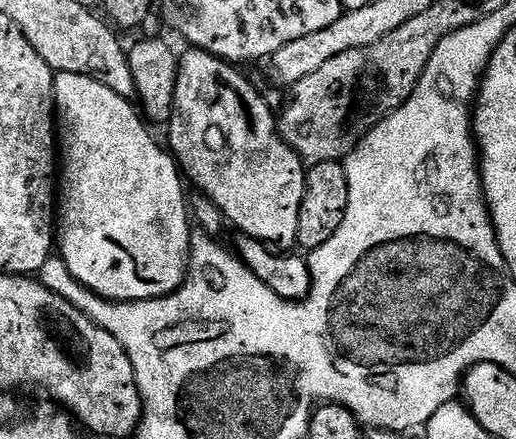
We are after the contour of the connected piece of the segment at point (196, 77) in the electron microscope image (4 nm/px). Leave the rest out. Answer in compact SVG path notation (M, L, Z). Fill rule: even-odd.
M187 49L187 54L181 55L178 63L178 79L176 80L176 96L174 97L174 115L169 120L168 129L170 129L170 146L173 157L176 159L181 173L185 175L194 185L193 189L199 194L204 194L212 199L216 204L216 208L220 208L224 212L227 223L231 227L234 226L245 237L254 238L258 242L273 244L278 248L294 248L298 246L298 225L300 224L300 204L304 200L304 192L306 191L306 172L307 167L302 161L302 157L289 146L282 138L278 129L278 118L270 111L268 103L262 99L262 94L241 74L237 65L217 58L214 54L209 54L207 50Z

